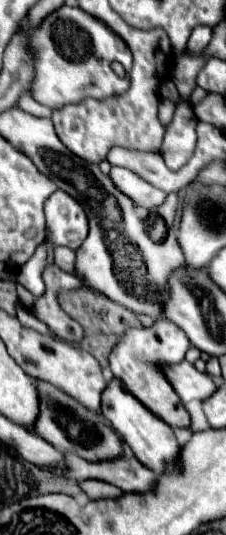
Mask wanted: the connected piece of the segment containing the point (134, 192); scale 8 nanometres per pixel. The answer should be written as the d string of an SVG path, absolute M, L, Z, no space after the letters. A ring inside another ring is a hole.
M114 166L110 170L110 178L114 182L114 186L126 194L132 202L136 202L138 206L144 206L146 210L158 208L164 204L166 194L158 188L154 188L152 184L148 184L146 180L142 180L138 174L126 170L126 168L118 168Z

